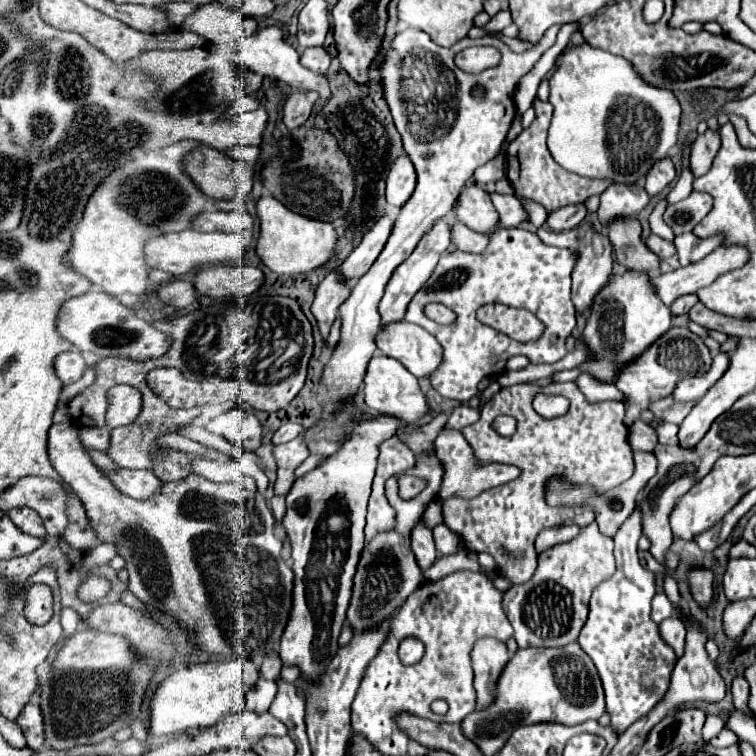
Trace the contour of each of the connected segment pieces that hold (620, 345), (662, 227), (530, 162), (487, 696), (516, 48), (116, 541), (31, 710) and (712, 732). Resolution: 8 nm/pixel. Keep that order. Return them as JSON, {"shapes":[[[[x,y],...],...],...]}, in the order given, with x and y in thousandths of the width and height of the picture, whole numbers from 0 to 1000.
{"shapes":[[[[835,356],[821,364],[808,364],[803,377],[787,390],[782,401],[776,430],[771,438],[771,451],[779,456],[784,472],[774,483],[758,491],[737,491],[729,496],[729,507],[758,504],[769,491],[779,491],[795,504],[811,504],[816,488],[832,475],[851,467],[861,451],[874,446],[888,433],[888,409],[866,393],[866,380],[861,377],[858,364],[840,361]]],[[[874,263],[869,271],[866,271],[866,276],[864,276],[864,282],[861,282],[861,287],[858,287],[858,295],[861,295],[861,306],[866,308],[866,311],[872,311],[872,313],[877,313],[877,316],[882,316],[882,319],[890,319],[890,308],[888,308],[888,303],[882,300],[882,295],[877,292],[877,279],[880,279],[880,271],[882,271],[882,263]]],[[[708,131],[705,144],[708,144],[708,157],[700,165],[700,171],[694,171],[671,194],[671,237],[679,245],[681,261],[708,266],[708,269],[718,271],[724,276],[724,282],[731,282],[734,276],[742,276],[742,274],[750,274],[750,271],[774,269],[782,258],[795,258],[806,247],[808,239],[787,239],[787,237],[779,237],[779,234],[766,234],[755,226],[747,226],[729,208],[729,202],[721,192],[721,184],[724,184],[724,168],[726,168],[731,142],[724,134]]],[[[634,845],[628,848],[628,858],[623,861],[626,888],[628,888],[628,914],[631,914],[631,938],[649,933],[655,901],[673,874],[673,861],[668,851],[657,845]]],[[[657,44],[653,48],[667,56],[681,70],[690,70],[692,67],[696,67],[705,62],[705,60],[702,60],[700,56],[690,56],[684,50],[673,50],[664,44]]],[[[70,560],[65,567],[65,610],[83,636],[107,660],[115,687],[131,718],[149,718],[155,734],[165,739],[171,755],[171,782],[192,800],[234,816],[234,821],[258,837],[258,851],[274,864],[316,866],[316,869],[351,869],[369,861],[369,845],[377,832],[385,806],[388,758],[372,737],[374,718],[361,708],[364,687],[353,687],[353,676],[343,679],[340,671],[327,671],[327,649],[282,639],[261,626],[245,634],[216,639],[216,647],[194,663],[160,657],[151,642],[123,615],[112,599],[102,567],[89,560]]],[[[36,930],[28,940],[28,948],[22,951],[22,959],[30,964],[30,972],[36,978],[36,988],[44,993],[52,993],[57,988],[57,948],[54,938],[46,930]]],[[[935,946],[935,954],[933,954],[933,962],[930,962],[930,980],[938,983],[946,972],[951,972],[951,967],[959,962],[959,956],[954,954],[954,948],[946,948],[946,946]]]]}

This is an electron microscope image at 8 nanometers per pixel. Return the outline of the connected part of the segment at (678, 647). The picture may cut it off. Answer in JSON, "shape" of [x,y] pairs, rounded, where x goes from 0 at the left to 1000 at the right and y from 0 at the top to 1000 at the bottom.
{"shape":[[[880,819],[874,827],[872,827],[872,837],[877,843],[877,848],[882,848],[882,853],[888,853],[888,858],[893,858],[893,866],[896,872],[903,866],[903,858],[906,858],[906,827],[903,821],[898,819]]]}

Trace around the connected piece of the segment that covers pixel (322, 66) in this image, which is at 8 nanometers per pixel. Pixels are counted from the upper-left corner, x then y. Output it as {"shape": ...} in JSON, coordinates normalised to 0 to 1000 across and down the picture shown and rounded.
{"shape":[[[427,62],[403,65],[398,73],[398,86],[417,94],[417,97],[433,97],[435,83],[438,83],[438,75]]]}

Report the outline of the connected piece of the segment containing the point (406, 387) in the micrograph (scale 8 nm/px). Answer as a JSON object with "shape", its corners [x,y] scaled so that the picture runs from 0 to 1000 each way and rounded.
{"shape":[[[509,470],[491,472],[491,478],[485,483],[483,504],[480,504],[480,525],[483,525],[483,536],[488,541],[493,541],[496,546],[520,549],[544,562],[552,560],[565,544],[565,530],[554,515],[552,499],[546,499],[525,475],[517,475]]]}

